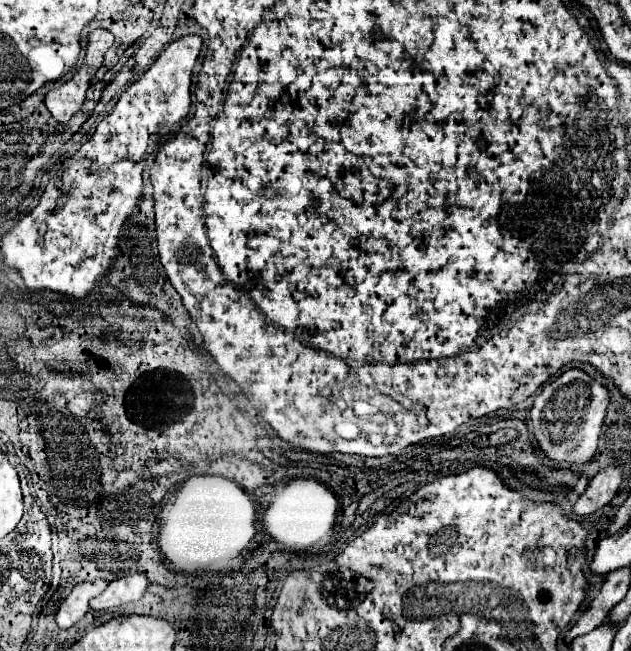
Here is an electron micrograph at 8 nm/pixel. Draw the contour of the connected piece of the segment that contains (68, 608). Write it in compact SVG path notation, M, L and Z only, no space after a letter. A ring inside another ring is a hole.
M93 579L87 583L75 585L73 591L69 593L69 597L61 603L61 607L57 611L57 625L61 629L69 629L77 621L81 621L85 617L85 613L89 611L89 601L93 597L97 597L105 587L107 587L107 583L103 579Z

